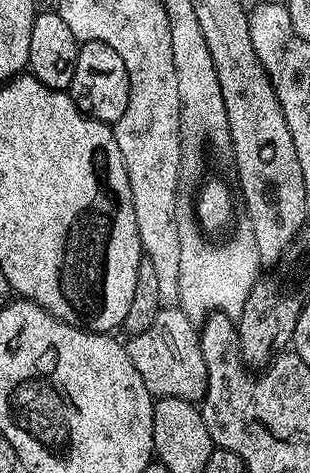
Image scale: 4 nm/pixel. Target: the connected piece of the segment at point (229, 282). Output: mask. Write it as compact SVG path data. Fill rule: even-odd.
M181 216L177 220L178 239L181 240L179 308L193 323L203 322L209 313L225 313L230 318L239 318L242 307L246 307L246 295L250 295L258 276L258 262L253 250L240 241L228 241L220 246L207 245L199 224L188 217Z

